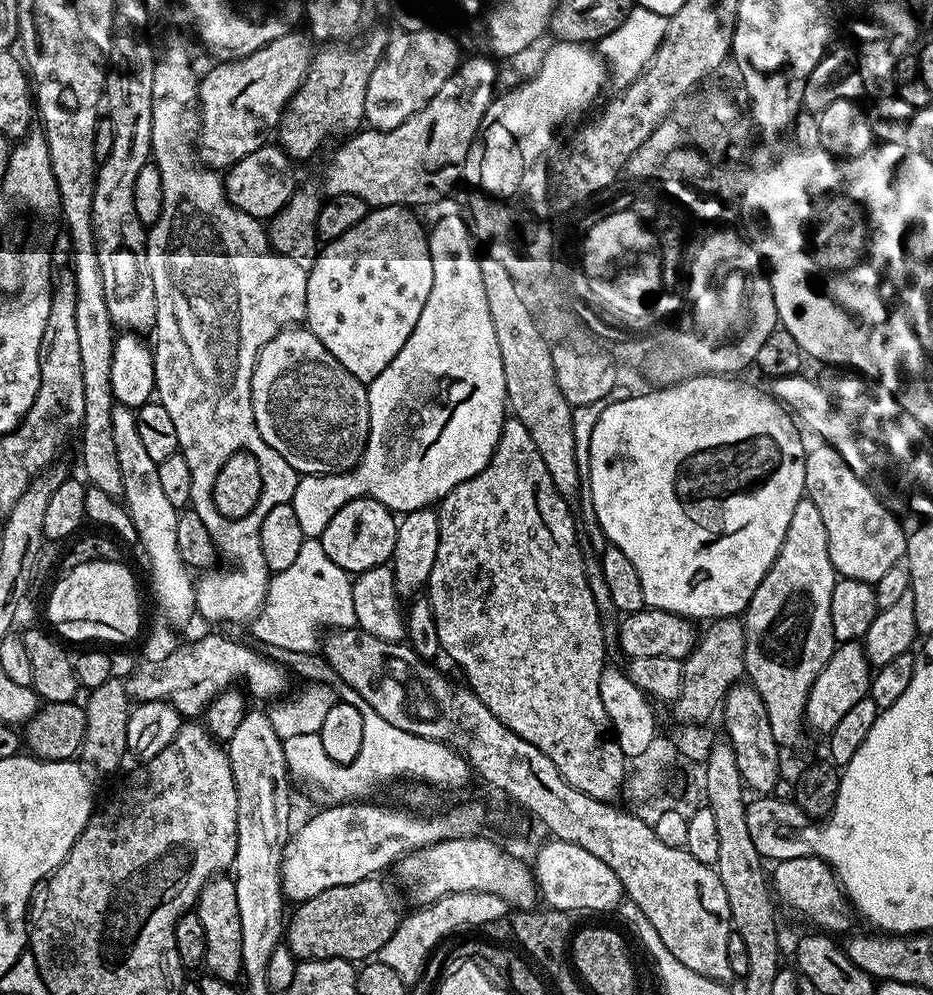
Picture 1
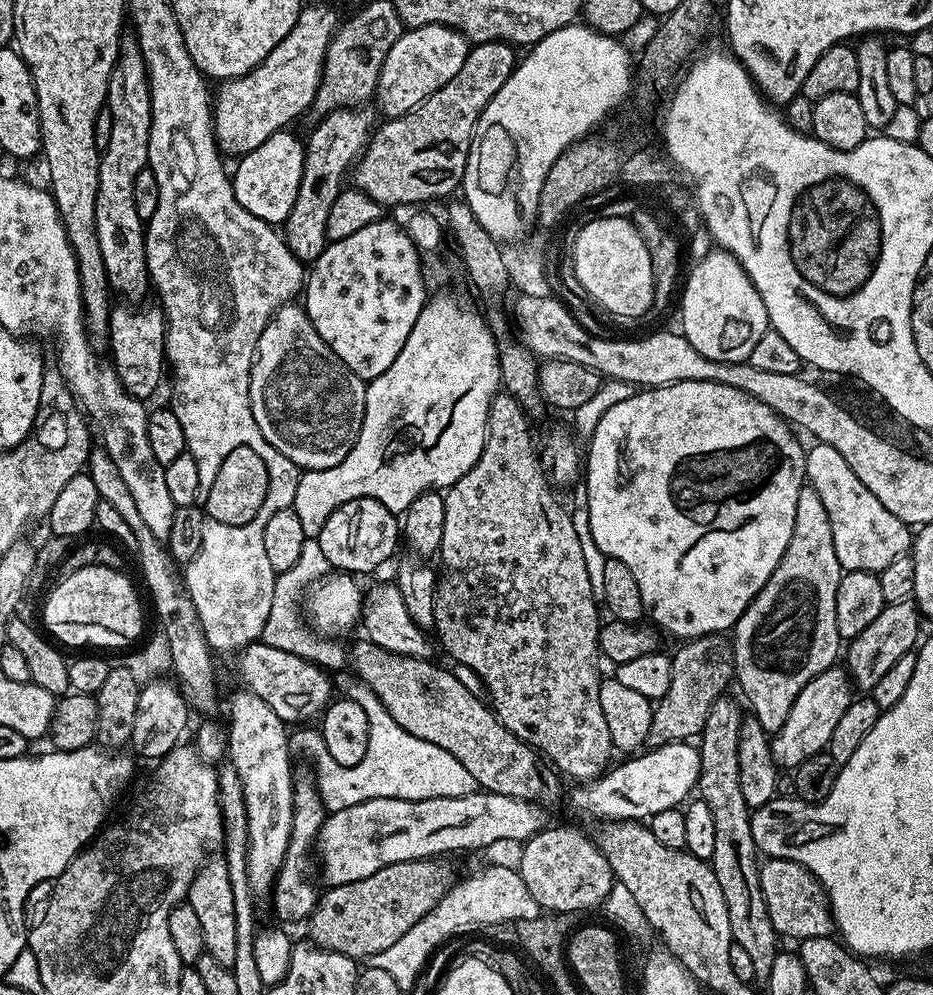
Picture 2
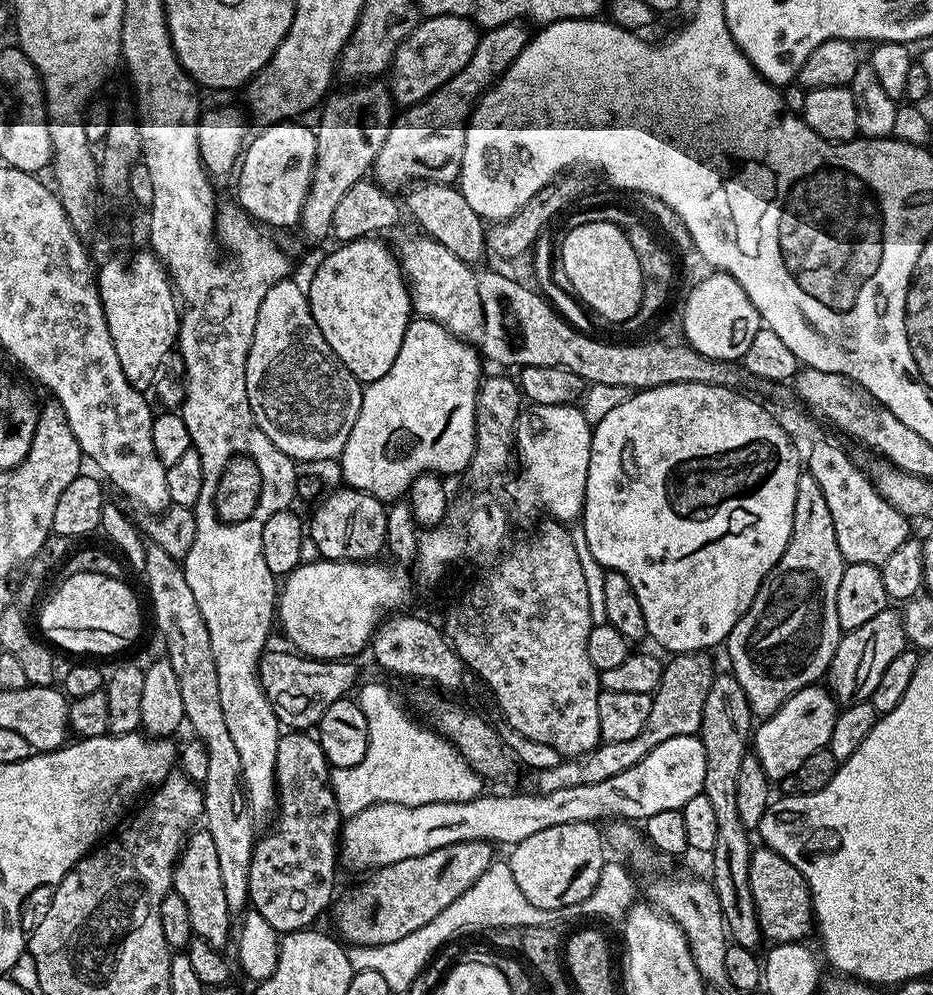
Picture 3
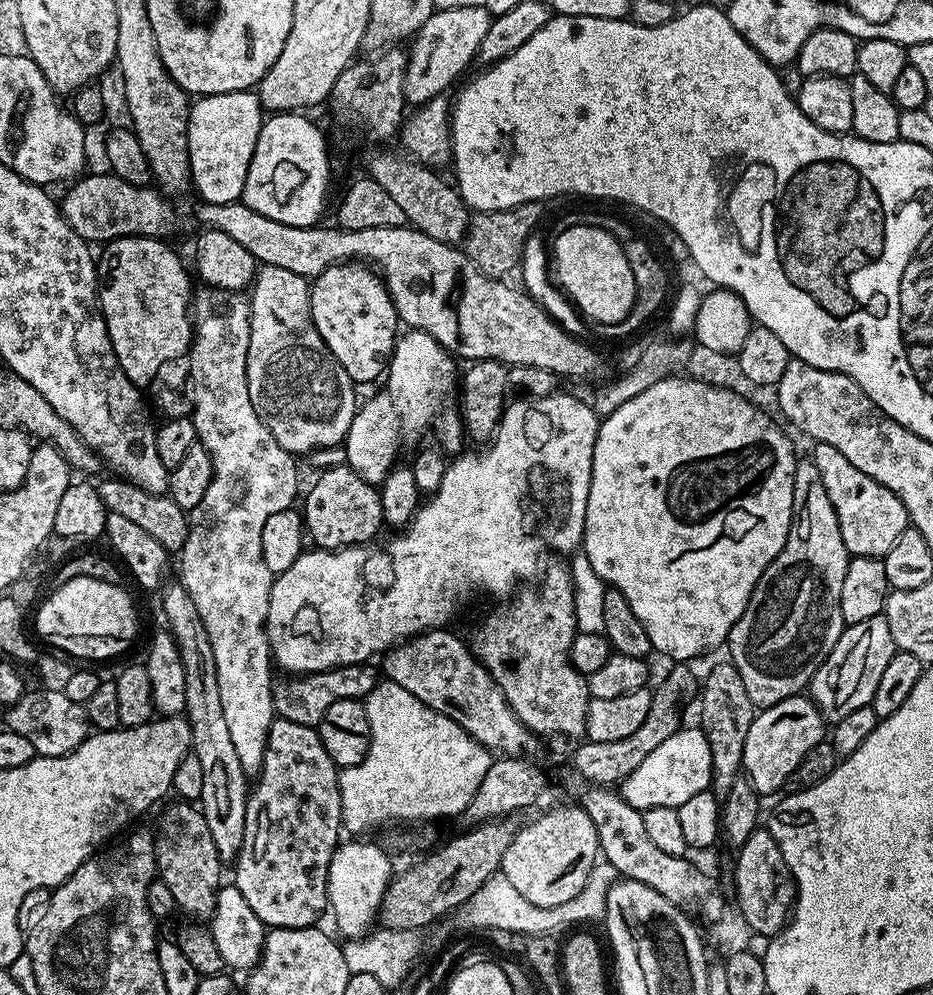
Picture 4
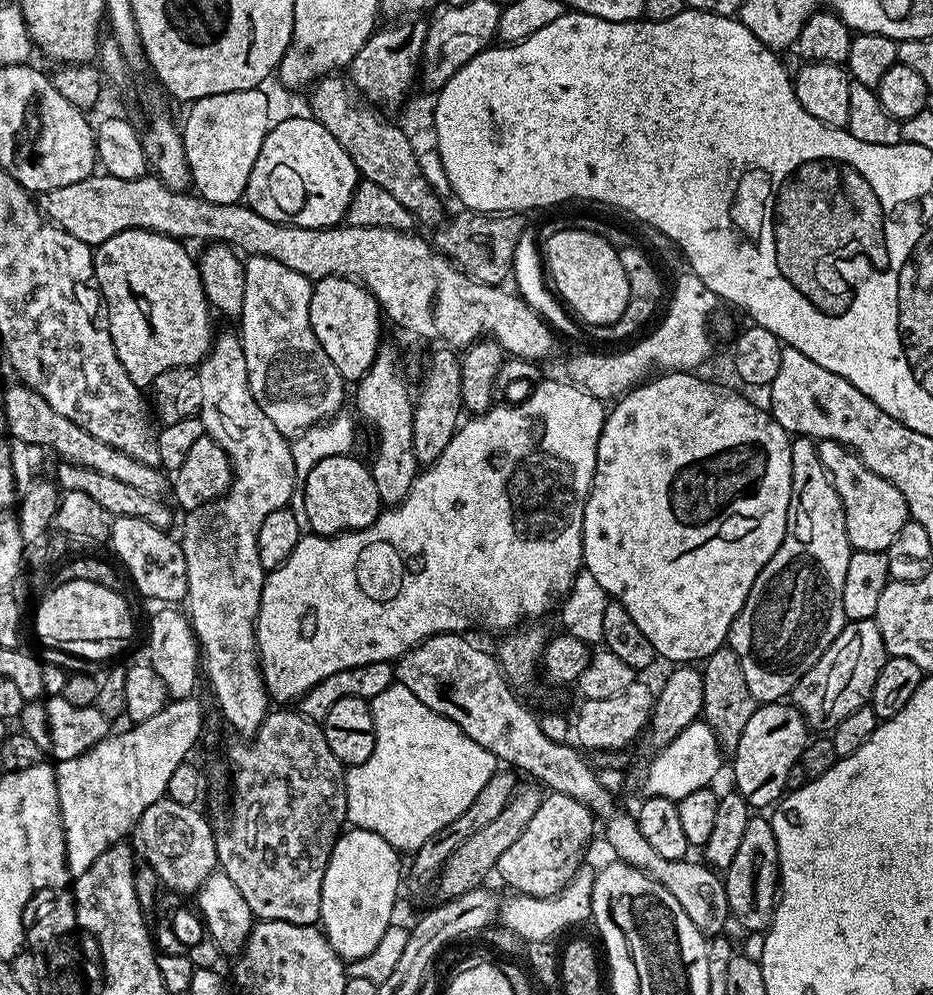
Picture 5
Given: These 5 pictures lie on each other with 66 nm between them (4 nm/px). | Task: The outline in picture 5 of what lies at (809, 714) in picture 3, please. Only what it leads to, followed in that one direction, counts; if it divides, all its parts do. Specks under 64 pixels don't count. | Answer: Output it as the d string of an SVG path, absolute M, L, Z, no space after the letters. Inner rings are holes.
M791 702L762 704L750 714L750 722L742 729L736 751L731 753L732 776L736 779L735 791L742 794L749 809L771 809L785 795L790 770L800 763L800 755L806 750L810 729L804 715Z

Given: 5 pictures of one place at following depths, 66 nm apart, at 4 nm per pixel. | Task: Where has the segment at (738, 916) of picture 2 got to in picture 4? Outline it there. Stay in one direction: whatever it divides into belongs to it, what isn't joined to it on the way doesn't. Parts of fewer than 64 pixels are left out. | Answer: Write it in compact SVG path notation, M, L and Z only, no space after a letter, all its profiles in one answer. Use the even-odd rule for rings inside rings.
M730 662L716 664L708 672L708 677L703 677L702 687L698 692L700 700L700 721L698 727L703 732L706 742L710 742L710 762L712 763L712 788L717 793L723 794L734 786L734 782L741 775L744 766L744 747L746 746L746 734L750 730L750 722L754 715L754 709L750 702L750 694L746 694L746 686L742 682L742 674Z

